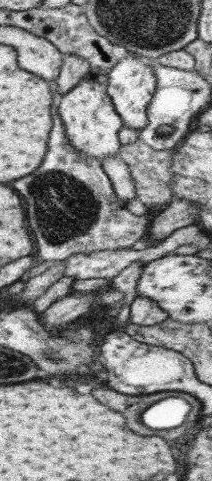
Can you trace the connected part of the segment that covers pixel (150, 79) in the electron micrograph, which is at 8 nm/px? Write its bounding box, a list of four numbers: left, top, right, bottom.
[107,53,156,130]

